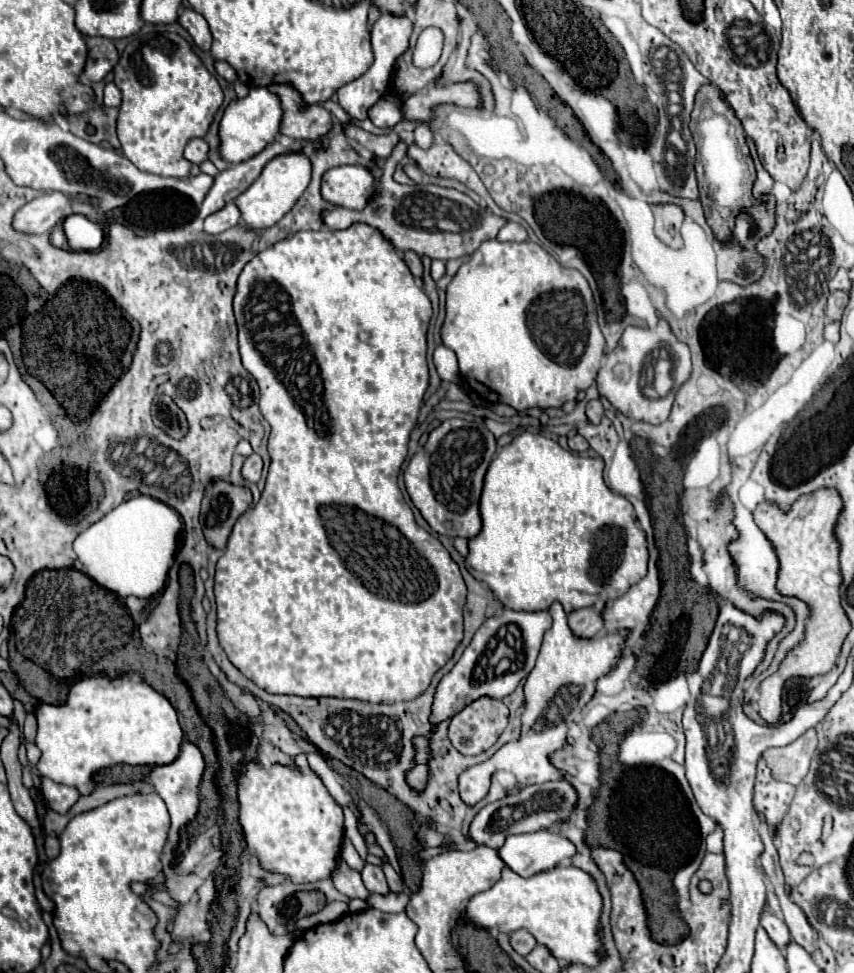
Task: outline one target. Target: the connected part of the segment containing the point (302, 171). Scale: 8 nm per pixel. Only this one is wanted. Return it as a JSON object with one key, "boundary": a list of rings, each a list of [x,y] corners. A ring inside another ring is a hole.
{"boundary":[[[290,153],[290,155],[274,157],[272,161],[266,163],[260,177],[234,201],[236,207],[240,209],[242,225],[250,231],[272,227],[292,209],[292,205],[306,191],[308,183],[310,183],[310,161],[304,153]]]}

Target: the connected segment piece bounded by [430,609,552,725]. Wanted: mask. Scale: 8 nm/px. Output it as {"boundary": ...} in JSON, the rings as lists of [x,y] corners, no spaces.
{"boundary":[[[504,609],[500,617],[490,617],[488,621],[484,621],[452,671],[448,671],[440,679],[430,709],[430,723],[438,725],[446,719],[452,719],[458,711],[462,711],[462,707],[468,707],[470,703],[474,703],[474,699],[480,697],[508,697],[518,687],[518,683],[534,669],[542,645],[542,635],[550,625],[552,617],[548,611],[524,613]]]}

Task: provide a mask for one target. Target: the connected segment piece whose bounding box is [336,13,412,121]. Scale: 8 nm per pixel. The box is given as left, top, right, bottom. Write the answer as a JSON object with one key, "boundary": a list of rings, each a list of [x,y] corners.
{"boundary":[[[382,13],[378,17],[378,21],[374,23],[372,27],[372,33],[370,33],[370,41],[372,41],[372,51],[374,51],[374,63],[370,65],[370,69],[354,79],[352,83],[344,85],[338,89],[338,103],[340,107],[352,117],[352,119],[366,119],[368,117],[368,109],[378,101],[382,99],[384,95],[388,95],[390,87],[392,87],[392,73],[394,73],[394,63],[396,59],[408,49],[408,39],[412,35],[412,21],[410,17],[394,17],[394,15],[388,15],[388,13]]]}

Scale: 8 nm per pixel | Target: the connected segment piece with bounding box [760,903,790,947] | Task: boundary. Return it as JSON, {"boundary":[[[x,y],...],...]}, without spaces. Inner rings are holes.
{"boundary":[[[768,903],[764,905],[764,911],[762,911],[762,915],[760,915],[760,925],[766,929],[766,933],[770,935],[770,939],[772,939],[778,947],[784,947],[784,945],[790,943],[790,931],[788,931],[784,919],[778,917],[778,915],[770,909]]]}

